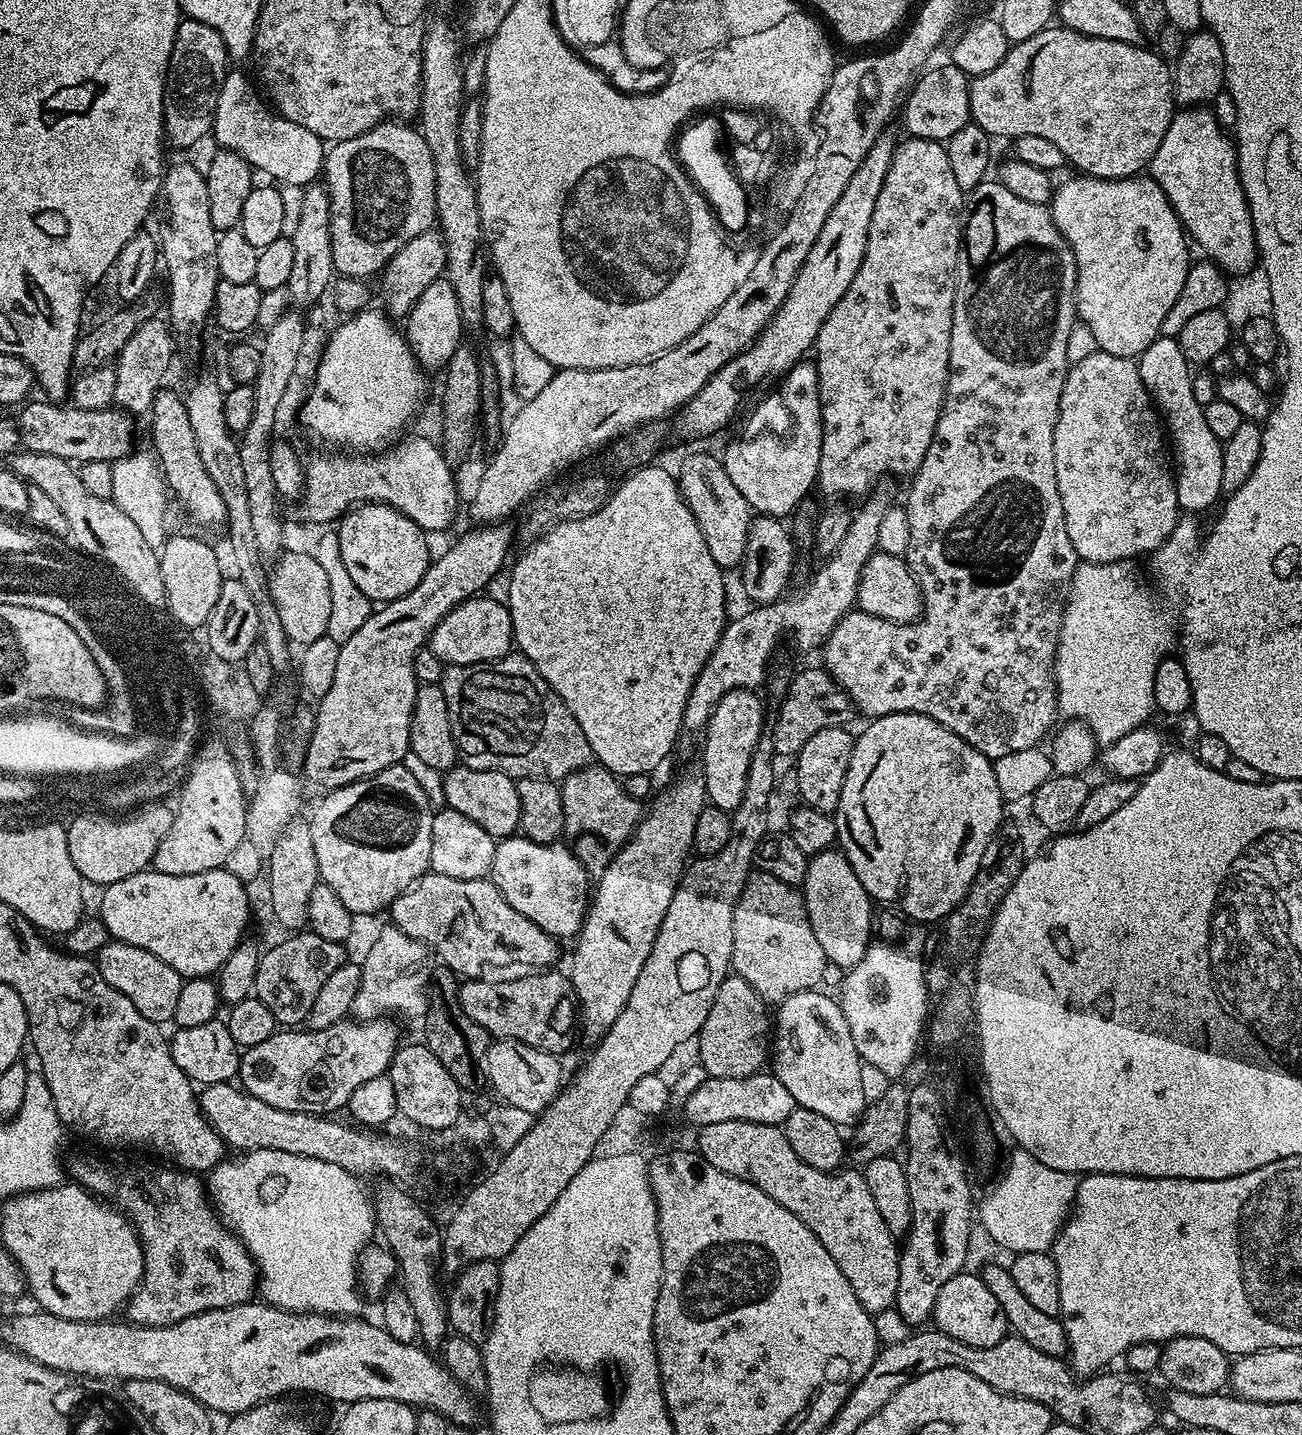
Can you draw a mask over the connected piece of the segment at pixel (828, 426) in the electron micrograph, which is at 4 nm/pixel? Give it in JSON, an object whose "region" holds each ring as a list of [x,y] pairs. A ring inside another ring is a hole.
{"region":[[[917,136],[901,139],[878,202],[874,202],[874,214],[870,214],[862,266],[858,266],[858,274],[854,274],[854,282],[842,294],[838,306],[822,322],[814,345],[822,410],[818,488],[834,496],[830,498],[863,498],[883,472],[916,472],[922,458],[926,458],[926,450],[930,450],[948,385],[956,263],[965,208],[966,193],[954,178],[947,147],[939,140]]]}

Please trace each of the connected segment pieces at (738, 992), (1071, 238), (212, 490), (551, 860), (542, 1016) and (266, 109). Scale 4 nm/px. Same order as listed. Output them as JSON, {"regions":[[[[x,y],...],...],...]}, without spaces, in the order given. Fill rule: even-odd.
{"regions":[[[[729,974],[718,986],[718,994],[714,994],[714,1006],[710,1006],[710,1014],[706,1014],[706,1022],[700,1027],[698,1037],[700,1056],[698,1062],[702,1065],[709,1077],[718,1078],[746,1078],[754,1076],[765,1067],[770,1056],[770,1008],[740,976]]],[[[1076,174],[1073,180],[1068,180],[1064,185],[1057,187],[1052,193],[1050,201],[1050,211],[1052,220],[1058,226],[1058,230],[1066,238],[1070,250],[1074,254],[1076,263],[1076,278],[1074,281],[1074,295],[1076,297],[1076,314],[1079,323],[1085,324],[1090,328],[1090,334],[1094,334],[1094,342],[1097,349],[1106,354],[1115,356],[1127,356],[1129,358],[1138,358],[1150,346],[1156,337],[1160,335],[1162,318],[1170,311],[1170,306],[1174,306],[1174,298],[1182,291],[1182,282],[1186,282],[1186,274],[1190,267],[1188,260],[1188,248],[1190,249],[1190,240],[1186,235],[1183,224],[1176,216],[1176,211],[1172,209],[1172,204],[1166,198],[1162,186],[1158,186],[1151,175],[1137,174],[1129,176],[1124,180],[1103,180],[1097,176],[1085,176]]],[[[167,386],[161,387],[153,398],[150,409],[152,416],[152,447],[155,459],[158,461],[159,471],[167,491],[177,496],[184,503],[184,508],[200,524],[220,524],[227,521],[227,510],[222,497],[218,494],[218,487],[207,473],[198,454],[193,427],[187,414],[185,397],[179,392],[171,392]]],[[[522,834],[505,836],[494,850],[490,879],[518,914],[530,918],[546,934],[572,938],[584,925],[590,903],[590,873],[567,843],[539,844]]],[[[541,970],[533,972],[531,976],[519,976],[517,980],[506,980],[501,978],[485,978],[482,980],[465,979],[460,984],[460,1005],[462,1010],[466,1010],[466,1018],[474,1018],[474,1022],[478,1022],[478,1026],[482,1026],[482,1030],[486,1030],[489,1037],[496,1040],[517,1040],[526,1046],[534,1046],[543,1052],[551,1052],[553,1054],[561,1054],[560,1052],[568,1052],[572,1048],[572,1043],[576,1040],[576,1020],[578,1024],[578,1001],[576,993],[572,991],[572,982],[567,975],[564,976],[557,970]]],[[[236,70],[229,71],[224,77],[216,107],[216,120],[234,122],[228,130],[227,151],[238,153],[257,173],[265,172],[281,185],[307,186],[313,183],[324,167],[325,141],[320,140],[318,134],[310,134],[306,126],[298,126],[298,122],[290,122],[285,116],[277,114],[267,103],[260,104],[261,93],[257,92],[252,89],[251,82]]]]}

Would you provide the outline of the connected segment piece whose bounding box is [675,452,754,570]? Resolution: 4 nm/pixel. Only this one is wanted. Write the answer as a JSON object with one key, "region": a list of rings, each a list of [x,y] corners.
{"region":[[[696,452],[681,462],[680,472],[675,473],[675,478],[686,506],[690,506],[698,522],[698,530],[702,530],[702,538],[706,538],[706,546],[710,546],[710,558],[714,558],[722,570],[739,569],[744,562],[754,509],[742,494],[738,494],[738,486],[730,482],[723,459],[719,455],[707,456],[704,452]]]}

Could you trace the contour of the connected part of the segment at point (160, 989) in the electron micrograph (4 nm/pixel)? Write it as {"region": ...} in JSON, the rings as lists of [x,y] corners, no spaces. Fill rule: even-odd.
{"region":[[[109,939],[108,944],[96,952],[94,959],[102,978],[110,982],[118,994],[126,994],[126,998],[134,1002],[138,1014],[161,1026],[173,1019],[185,981],[173,968],[166,966],[162,958],[150,954],[150,950],[142,950],[142,946],[130,946],[121,940]]]}

